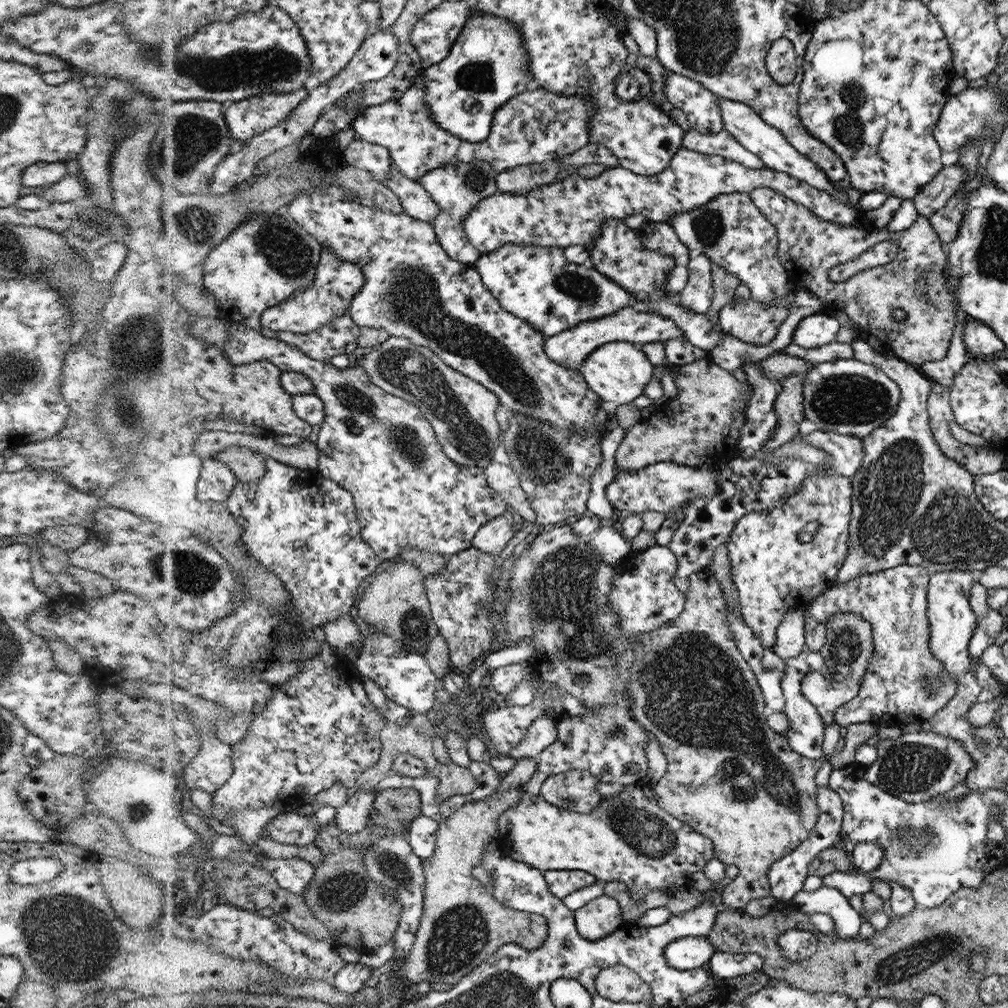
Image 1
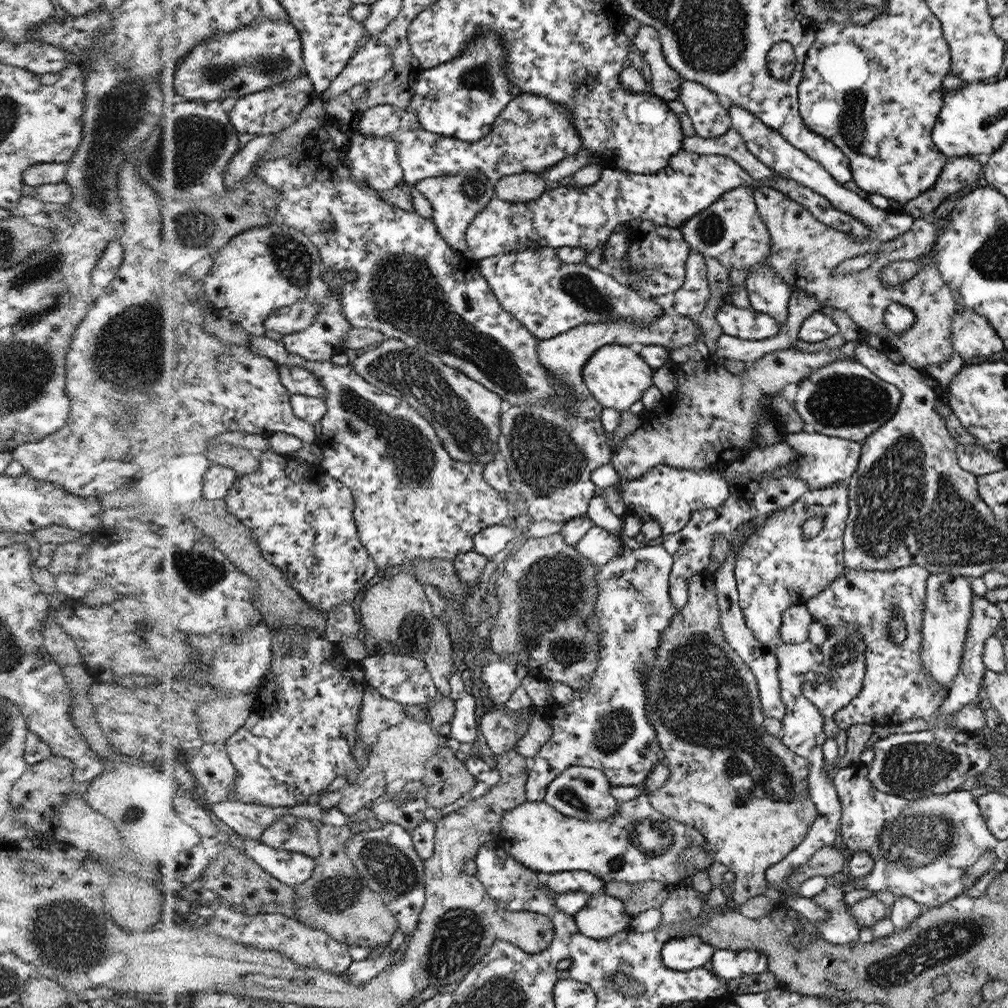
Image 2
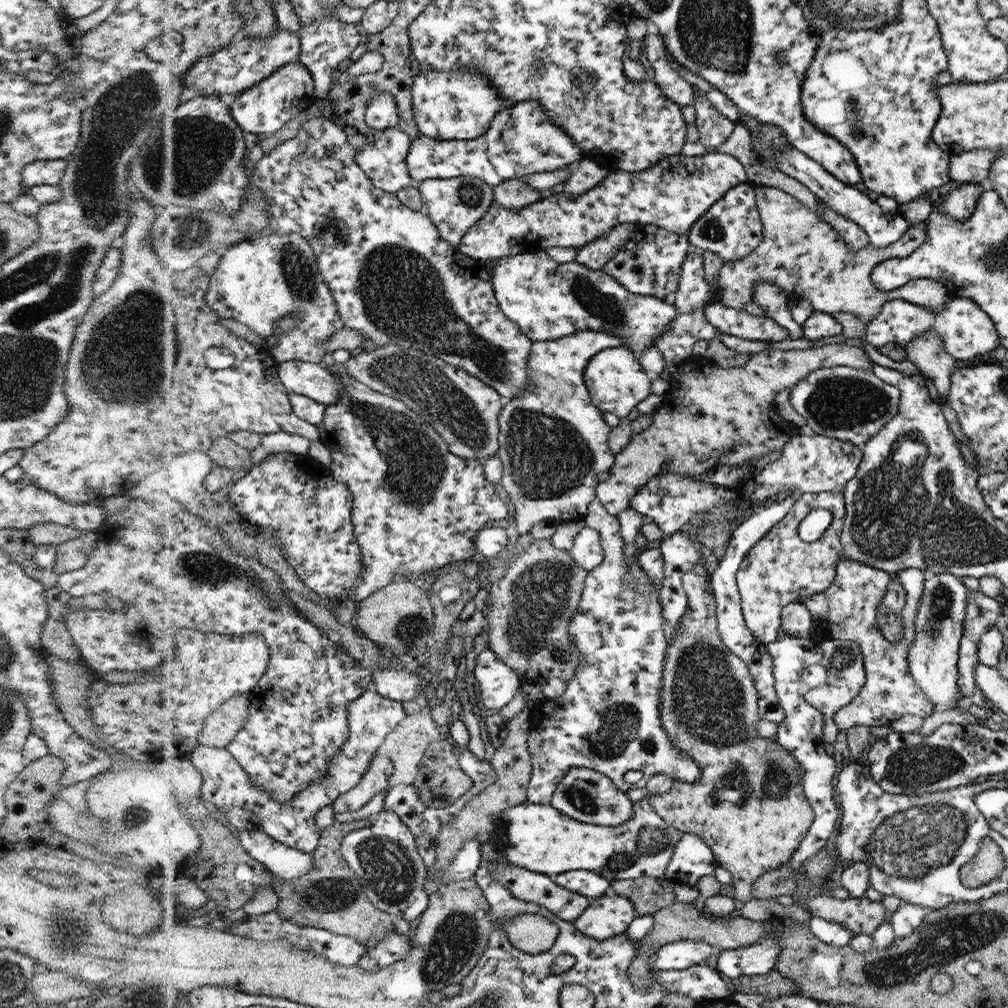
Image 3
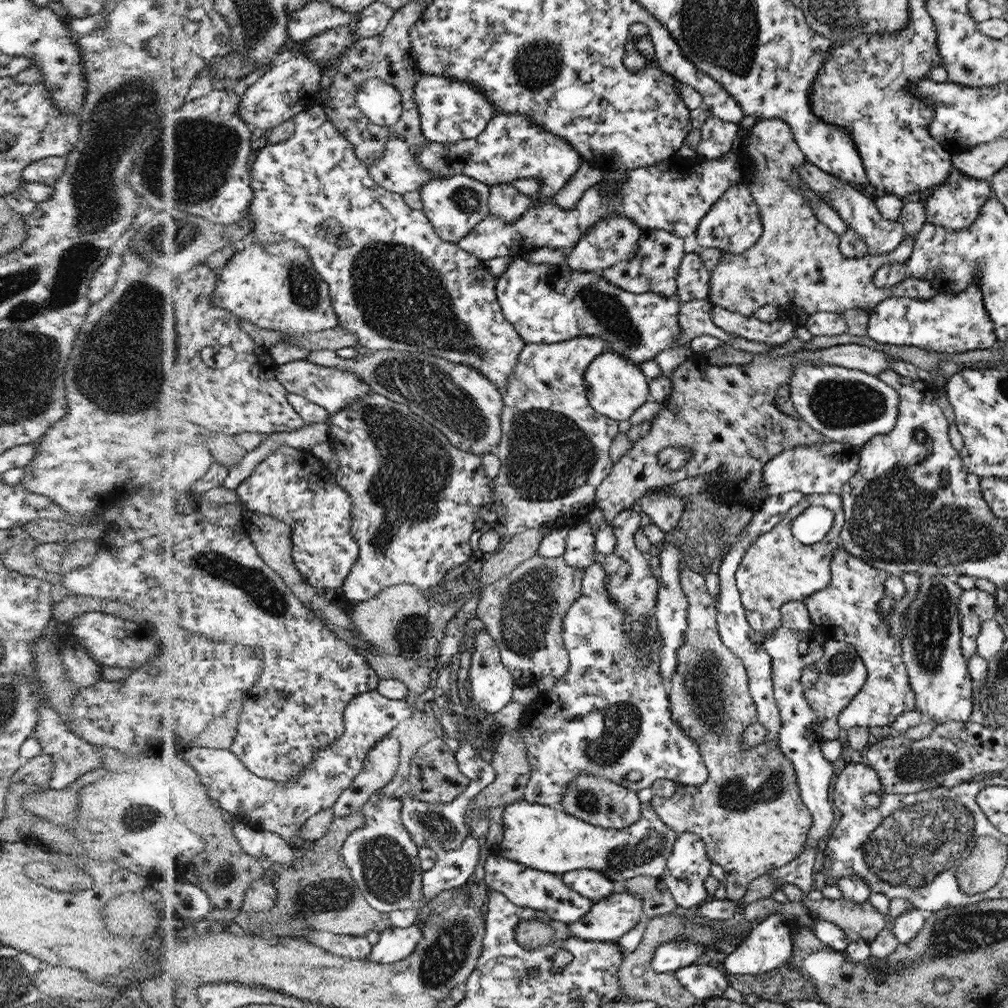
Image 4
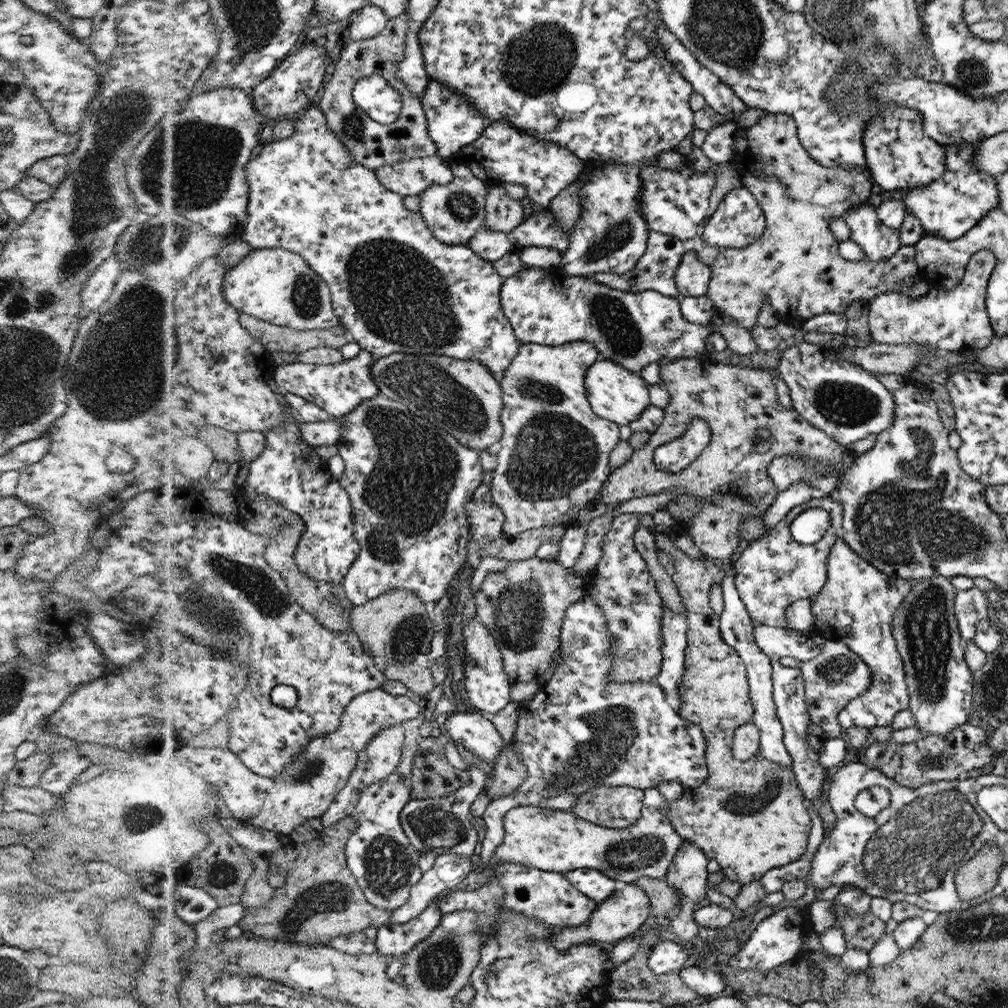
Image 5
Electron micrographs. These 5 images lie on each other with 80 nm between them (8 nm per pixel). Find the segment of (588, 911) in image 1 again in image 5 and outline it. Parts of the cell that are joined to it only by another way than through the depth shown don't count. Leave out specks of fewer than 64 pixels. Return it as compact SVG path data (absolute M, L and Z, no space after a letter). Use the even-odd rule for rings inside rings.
M628 883L624 890L615 890L607 901L599 903L599 908L592 914L590 922L586 922L584 926L576 926L576 928L564 928L550 937L550 944L555 945L560 951L566 951L572 944L588 943L589 941L607 943L621 941L638 933L650 916L651 910L651 900L648 899L648 895L639 886Z

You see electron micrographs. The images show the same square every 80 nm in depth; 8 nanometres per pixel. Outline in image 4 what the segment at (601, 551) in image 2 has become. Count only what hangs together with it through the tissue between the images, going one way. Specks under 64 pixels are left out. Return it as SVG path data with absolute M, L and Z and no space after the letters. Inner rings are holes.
M584 520L575 526L571 526L566 537L566 550L562 558L570 566L585 570L594 563L595 549L595 532Z

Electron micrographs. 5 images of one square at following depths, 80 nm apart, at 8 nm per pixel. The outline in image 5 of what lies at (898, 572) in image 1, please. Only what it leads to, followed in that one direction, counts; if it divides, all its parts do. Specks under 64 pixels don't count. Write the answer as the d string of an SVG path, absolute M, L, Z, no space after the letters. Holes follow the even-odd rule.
M840 545L828 557L828 582L824 588L813 597L809 598L811 602L811 611L814 615L814 624L820 628L820 634L827 641L840 641L846 643L850 650L855 651L864 662L867 663L873 677L871 678L870 690L864 692L862 697L850 702L839 714L839 725L844 729L851 726L866 728L883 727L892 724L894 716L900 710L908 710L909 694L905 679L904 663L897 649L895 634L893 633L893 618L899 610L899 606L911 593L913 579L896 579L896 589L888 587L889 576L876 567L870 566L867 560L856 554L855 551L846 549Z

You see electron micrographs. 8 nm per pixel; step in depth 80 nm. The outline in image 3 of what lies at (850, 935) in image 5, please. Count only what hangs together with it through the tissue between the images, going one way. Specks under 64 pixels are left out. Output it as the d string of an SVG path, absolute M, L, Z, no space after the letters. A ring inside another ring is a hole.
M802 895L800 902L807 904L808 912L813 917L844 925L854 936L868 934L872 936L878 926L888 921L888 912L883 904L872 902L868 898L849 898L837 900L826 895L816 895L806 901L806 895Z

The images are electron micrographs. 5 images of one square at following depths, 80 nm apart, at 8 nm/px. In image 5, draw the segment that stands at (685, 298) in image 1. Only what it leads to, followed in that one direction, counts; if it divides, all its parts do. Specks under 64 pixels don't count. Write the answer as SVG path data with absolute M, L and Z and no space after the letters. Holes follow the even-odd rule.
M688 251L675 274L675 281L681 298L704 296L710 288L711 267L700 260L696 251Z

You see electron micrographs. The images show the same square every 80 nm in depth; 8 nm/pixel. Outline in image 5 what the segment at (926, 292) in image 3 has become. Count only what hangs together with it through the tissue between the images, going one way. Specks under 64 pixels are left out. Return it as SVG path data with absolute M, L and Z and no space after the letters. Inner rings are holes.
M766 114L760 118L760 120L748 128L739 128L735 133L735 155L742 158L742 184L747 187L752 194L759 201L759 205L763 207L763 213L766 215L766 228L763 234L759 237L759 240L753 242L752 245L746 245L744 248L726 248L722 249L721 253L716 257L716 260L711 264L711 282L710 288L707 290L706 296L711 298L711 301L715 303L716 314L727 316L728 319L733 320L733 324L738 324L746 329L752 328L757 324L756 318L762 308L762 304L767 303L775 310L775 314L780 316L781 314L792 314L792 316L800 316L800 318L815 317L817 314L824 313L844 313L845 310L853 303L859 300L870 301L879 294L884 293L902 293L906 295L911 290L911 284L917 279L919 275L918 265L915 261L915 245L904 246L902 245L887 261L877 263L874 261L868 261L866 258L861 261L849 261L845 259L839 253L839 239L834 235L831 230L832 218L843 219L843 214L849 211L852 207L857 207L862 203L868 203L868 197L872 192L872 181L870 177L866 179L867 168L858 168L854 164L846 164L846 166L837 166L836 168L828 168L822 166L819 162L816 162L807 150L804 150L802 142L799 141L798 123L794 118L787 114Z

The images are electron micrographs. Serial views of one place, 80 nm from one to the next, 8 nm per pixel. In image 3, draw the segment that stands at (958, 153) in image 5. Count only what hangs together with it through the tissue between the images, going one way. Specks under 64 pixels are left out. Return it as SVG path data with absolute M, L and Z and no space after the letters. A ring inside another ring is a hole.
M962 182L959 188L953 189L948 197L937 197L933 194L934 211L940 209L941 213L950 215L960 222L966 222L972 218L972 211L975 209L980 193L983 193L980 183Z

